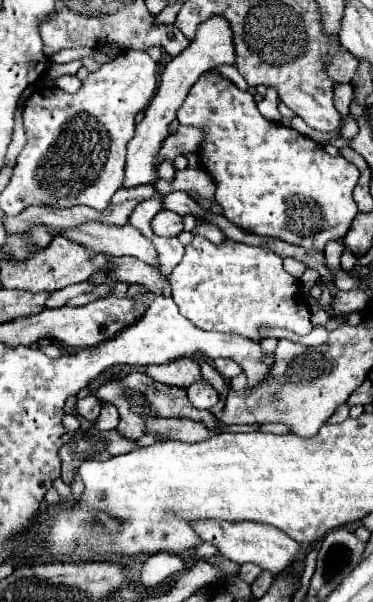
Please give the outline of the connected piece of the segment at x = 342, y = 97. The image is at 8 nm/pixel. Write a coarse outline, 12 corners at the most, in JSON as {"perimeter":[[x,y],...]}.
{"perimeter":[[334,85],[334,105],[348,115],[352,85]]}

